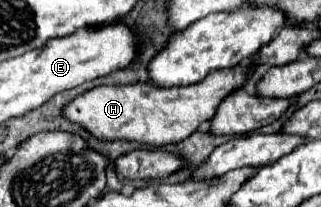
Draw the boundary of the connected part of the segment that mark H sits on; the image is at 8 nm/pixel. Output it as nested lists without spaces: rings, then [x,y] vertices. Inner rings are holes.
[[[236,66],[234,70],[216,70],[216,74],[210,74],[210,78],[204,78],[198,86],[184,86],[182,90],[158,90],[158,86],[150,86],[148,82],[132,86],[96,86],[64,106],[62,116],[82,126],[100,142],[126,140],[162,148],[188,138],[202,122],[214,116],[218,104],[232,90],[244,86],[248,80],[250,70],[246,66]]]

